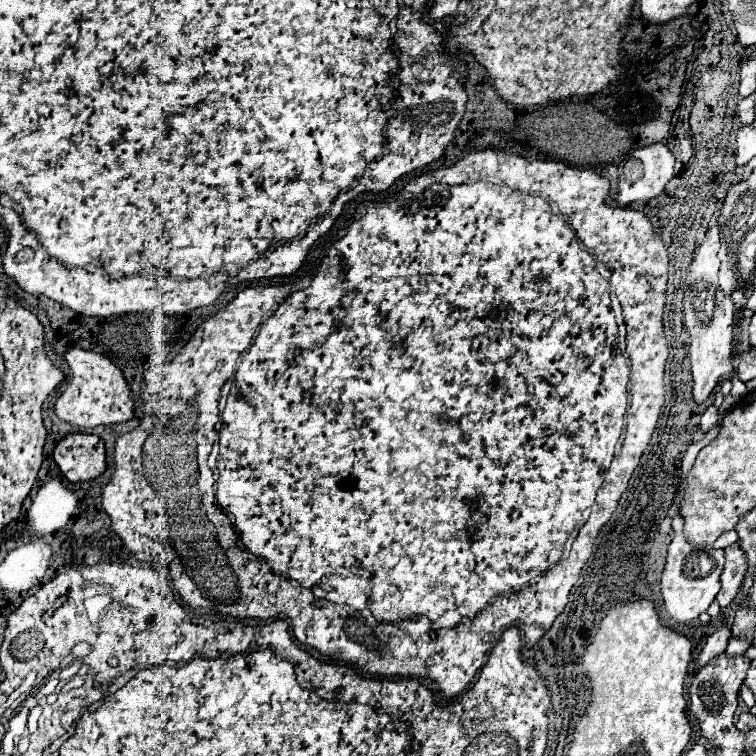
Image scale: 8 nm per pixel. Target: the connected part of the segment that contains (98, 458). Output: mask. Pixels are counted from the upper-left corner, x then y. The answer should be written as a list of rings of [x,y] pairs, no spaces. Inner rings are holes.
[[[67,434],[57,442],[53,460],[69,482],[93,480],[107,466],[103,440],[91,434]]]

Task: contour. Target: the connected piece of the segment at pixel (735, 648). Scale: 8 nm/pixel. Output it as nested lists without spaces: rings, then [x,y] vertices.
[[[731,638],[725,654],[745,654],[751,644],[745,638]]]

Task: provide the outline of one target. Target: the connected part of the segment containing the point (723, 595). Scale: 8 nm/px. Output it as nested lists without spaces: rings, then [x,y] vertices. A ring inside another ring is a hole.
[[[733,544],[725,550],[725,568],[721,574],[721,590],[717,594],[717,602],[721,608],[729,606],[733,602],[733,598],[737,596],[741,584],[743,584],[743,576],[745,576],[747,564],[745,564],[745,554],[739,548],[739,544]]]

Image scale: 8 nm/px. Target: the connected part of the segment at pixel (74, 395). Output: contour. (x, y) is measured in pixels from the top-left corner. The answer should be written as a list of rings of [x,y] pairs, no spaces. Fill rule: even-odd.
[[[71,348],[65,352],[65,360],[71,368],[71,384],[67,390],[59,396],[55,404],[55,414],[81,428],[93,428],[93,426],[103,426],[103,424],[117,424],[117,422],[127,422],[133,416],[133,402],[131,402],[131,392],[129,386],[121,374],[121,370],[105,356]]]

